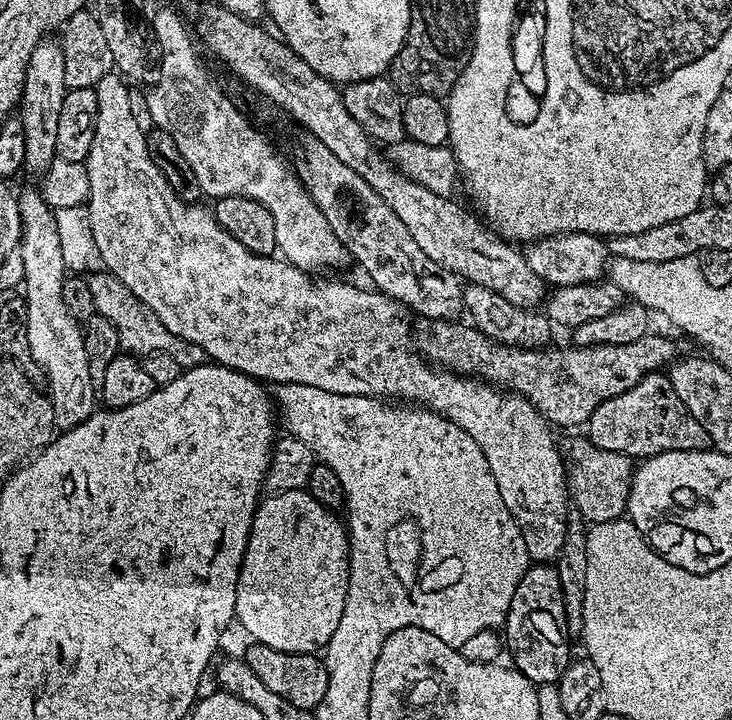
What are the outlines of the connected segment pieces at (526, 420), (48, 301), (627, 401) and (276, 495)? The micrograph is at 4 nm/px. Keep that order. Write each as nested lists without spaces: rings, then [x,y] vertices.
[[[113,70],[107,72],[96,83],[98,122],[94,130],[94,146],[90,146],[90,154],[86,161],[89,178],[89,192],[86,199],[88,225],[92,231],[94,242],[98,246],[103,267],[122,281],[127,290],[130,290],[130,294],[137,296],[142,303],[149,307],[170,334],[176,335],[179,339],[184,339],[186,343],[192,343],[200,348],[209,361],[218,363],[224,368],[233,368],[235,372],[241,372],[243,376],[251,376],[257,382],[273,380],[273,385],[276,386],[281,384],[305,384],[306,386],[318,386],[318,390],[330,390],[334,394],[342,394],[343,396],[370,396],[373,398],[401,396],[404,400],[417,400],[418,403],[425,404],[423,406],[425,409],[444,417],[451,424],[456,424],[461,432],[470,434],[470,438],[474,438],[474,442],[478,442],[478,446],[488,463],[490,474],[494,474],[494,482],[498,482],[498,494],[502,494],[502,502],[506,502],[506,510],[510,510],[514,522],[518,522],[522,542],[526,542],[529,561],[537,564],[552,564],[556,561],[558,554],[562,550],[562,542],[566,542],[570,499],[565,460],[558,449],[558,442],[555,442],[552,438],[553,429],[548,421],[544,419],[544,415],[522,396],[509,394],[507,391],[491,384],[485,384],[476,378],[461,376],[447,370],[437,370],[433,365],[421,359],[410,347],[410,324],[408,328],[407,322],[404,321],[405,309],[390,297],[373,290],[371,287],[359,288],[356,284],[343,284],[340,280],[328,280],[325,284],[315,284],[308,277],[311,275],[305,269],[295,268],[293,264],[289,264],[283,258],[277,258],[275,255],[259,256],[250,250],[246,250],[246,246],[242,246],[242,242],[238,242],[238,238],[231,236],[217,222],[215,211],[211,207],[203,208],[203,203],[188,203],[182,197],[177,196],[176,192],[171,188],[170,182],[163,176],[162,170],[151,161],[145,129],[140,129],[142,121],[137,112],[130,110],[129,85],[124,84],[124,82],[126,82],[125,77],[120,72]]]
[[[39,189],[20,192],[21,223],[18,251],[22,254],[24,282],[22,295],[27,302],[27,342],[31,361],[45,372],[46,392],[55,414],[55,425],[67,430],[80,425],[91,416],[95,406],[96,390],[86,366],[86,348],[83,329],[74,319],[62,296],[62,282],[68,275],[62,254],[60,232],[56,215]]]
[[[660,370],[643,376],[626,394],[602,402],[590,414],[586,436],[602,450],[622,452],[631,458],[647,458],[666,451],[702,451],[710,444],[702,422],[690,414],[667,375]]]
[[[308,490],[274,492],[265,495],[256,505],[256,513],[252,516],[252,529],[248,534],[248,545],[244,551],[244,561],[240,567],[240,577],[236,588],[235,614],[235,619],[240,620],[241,626],[253,636],[251,639],[255,643],[265,644],[278,651],[315,653],[318,650],[316,648],[323,649],[327,645],[328,639],[334,634],[334,630],[338,630],[338,622],[342,619],[342,610],[348,597],[348,568],[345,567],[345,557],[343,560],[340,556],[328,556],[328,547],[331,546],[332,540],[328,537],[327,530],[320,528],[320,513],[322,513],[322,507],[319,501],[312,497]]]

